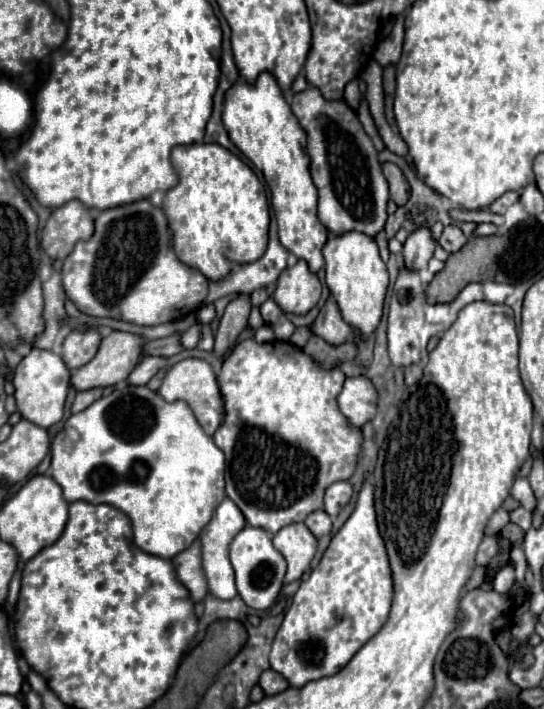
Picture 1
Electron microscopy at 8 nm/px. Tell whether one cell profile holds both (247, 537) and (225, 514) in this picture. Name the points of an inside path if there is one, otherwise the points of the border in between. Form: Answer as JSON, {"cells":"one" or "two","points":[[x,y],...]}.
{"cells":"two","points":[[238,595],[228,548],[234,536],[247,525]]}

